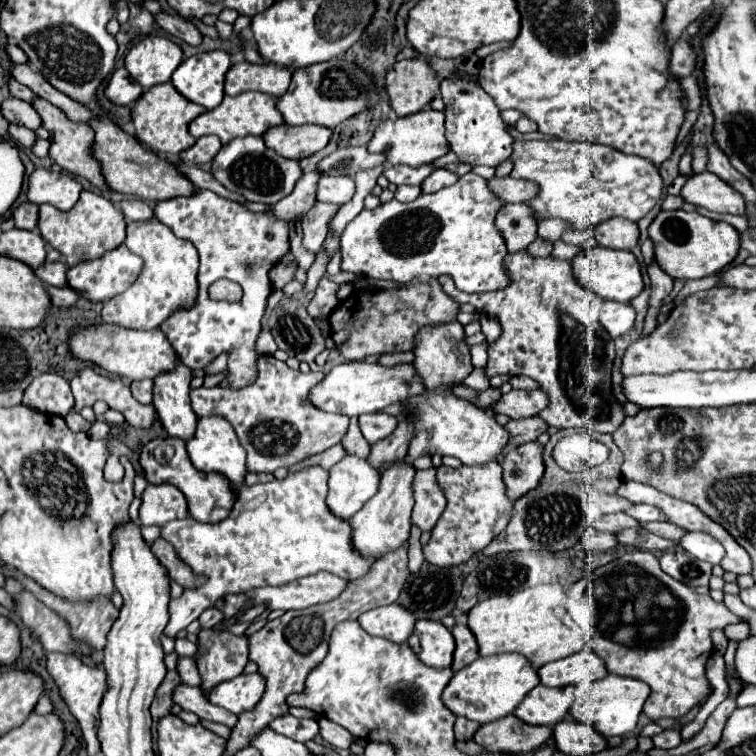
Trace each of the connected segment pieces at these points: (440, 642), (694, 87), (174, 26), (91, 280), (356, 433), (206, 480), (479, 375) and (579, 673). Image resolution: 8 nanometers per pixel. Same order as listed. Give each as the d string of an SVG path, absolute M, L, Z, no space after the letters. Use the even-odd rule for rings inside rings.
M418 620L408 644L416 656L430 668L448 668L452 664L454 638L450 630L440 622Z
M692 74L692 76L686 76L682 80L682 88L686 92L686 102L688 102L688 110L698 110L700 104L702 104L702 88L698 84L698 78Z
M158 14L156 22L172 36L188 42L190 46L200 46L202 44L202 34L198 32L196 26L186 22L182 16L168 16L168 14Z
M120 244L118 248L108 250L102 258L88 260L88 262L68 268L68 272L66 272L68 286L74 288L76 292L80 292L90 302L106 302L136 282L136 276L140 276L140 272L142 272L142 264L144 264L144 260L140 260L140 256L130 252L126 244Z
M356 416L350 418L350 428L348 428L342 444L344 444L344 448L346 448L348 454L356 454L356 456L368 456L370 454L372 446L364 440Z
M154 438L150 440L148 444L144 444L142 448L142 454L140 454L140 464L144 468L144 474L146 474L146 480L150 484L164 484L164 482L170 482L174 484L176 488L180 488L180 492L184 492L186 500L188 500L188 514L198 520L198 522L220 522L224 520L230 510L232 510L232 504L236 500L236 494L230 492L228 488L228 480L224 480L224 476L216 474L216 472L210 472L210 474L204 474L200 470L196 470L192 464L190 464L190 458L188 458L188 452L186 452L186 442L180 440L180 438ZM160 444L172 444L176 448L172 460L168 464L160 464L156 462L154 458L154 448L160 446Z
M484 368L482 370L474 370L470 378L464 380L464 384L476 392L482 392L484 388L488 388L488 378L484 376Z
M588 646L568 658L548 662L538 670L540 682L544 686L568 686L582 680L600 680L606 674L604 660L600 660Z

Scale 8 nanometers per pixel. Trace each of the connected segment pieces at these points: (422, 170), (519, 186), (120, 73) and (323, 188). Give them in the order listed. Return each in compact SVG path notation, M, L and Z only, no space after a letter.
M422 164L420 168L408 168L408 166L388 166L384 170L384 176L394 182L396 186L402 186L402 184L422 184L430 172L434 172L436 166L434 164Z
M492 178L488 180L488 188L492 188L492 192L496 192L496 196L500 196L500 200L504 200L504 204L508 202L528 202L532 196L536 196L536 184L534 182L526 182L526 180L516 180L516 178Z
M126 68L114 70L114 74L110 76L106 90L104 90L104 96L116 106L130 106L132 102L136 102L140 98L140 94L142 94L140 84L136 84L130 78Z
M322 176L318 180L316 200L346 204L354 194L354 180L350 176Z

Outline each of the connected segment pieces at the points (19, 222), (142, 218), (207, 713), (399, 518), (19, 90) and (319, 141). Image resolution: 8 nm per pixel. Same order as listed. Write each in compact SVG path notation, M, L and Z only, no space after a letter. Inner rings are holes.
M22 202L14 212L12 218L16 222L16 228L24 230L36 230L38 224L38 206L32 202Z
M136 198L124 200L120 206L122 206L124 216L128 220L132 220L132 222L146 222L146 220L152 220L154 218L152 208L148 204L144 204L142 200L136 200Z
M180 686L176 688L174 692L174 702L182 706L182 710L188 710L188 712L194 712L196 716L204 718L204 720L210 720L210 722L220 722L228 728L234 728L236 726L236 720L238 716L228 712L226 708L220 708L212 702L208 702L206 696L202 696L200 688L190 688L190 686Z
M402 458L394 462L390 468L382 472L382 482L380 490L376 496L372 496L356 516L352 516L352 544L356 550L360 550L366 556L380 558L390 550L396 550L408 536L410 536L410 512L414 506L414 490L412 490L412 480L414 480L416 468L410 460Z
M10 82L10 90L12 90L12 96L14 98L22 98L24 102L32 102L32 98L38 98L36 94L32 94L28 88L24 88L24 84L20 84L20 82Z
M276 126L270 128L262 138L276 154L284 158L302 160L322 150L332 136L332 130L324 126Z

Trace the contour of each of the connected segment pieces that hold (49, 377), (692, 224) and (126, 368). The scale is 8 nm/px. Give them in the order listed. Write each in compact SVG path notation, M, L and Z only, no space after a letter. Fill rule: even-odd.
M40 374L24 392L24 406L44 414L66 416L74 408L74 396L70 384L60 374Z
M662 210L650 224L648 238L654 244L654 258L660 262L660 268L678 280L696 280L720 272L736 258L740 246L740 234L734 226L726 222L714 222L698 212L684 210Z
M110 324L78 328L74 330L70 348L74 356L90 360L100 368L104 368L106 372L122 376L130 382L156 378L164 372L172 372L178 366L176 350L172 348L172 344L168 344L168 338L160 330L124 330L120 326L110 326Z

